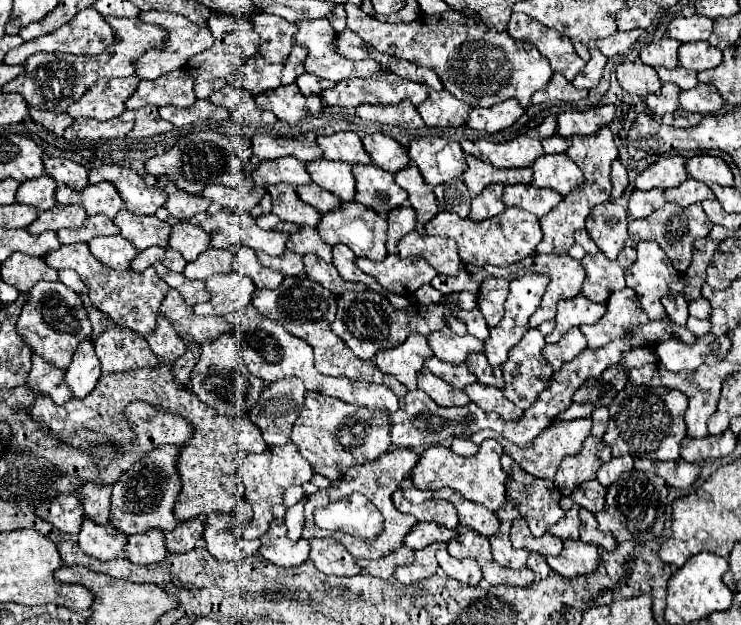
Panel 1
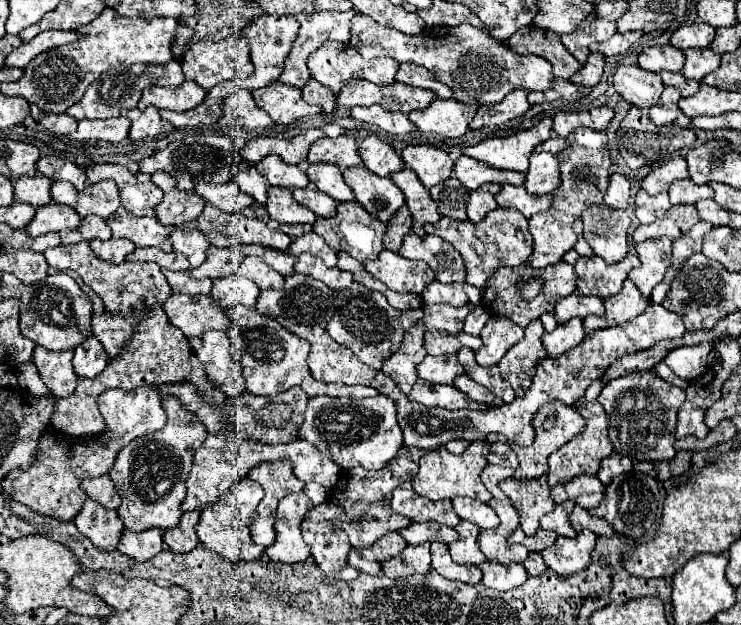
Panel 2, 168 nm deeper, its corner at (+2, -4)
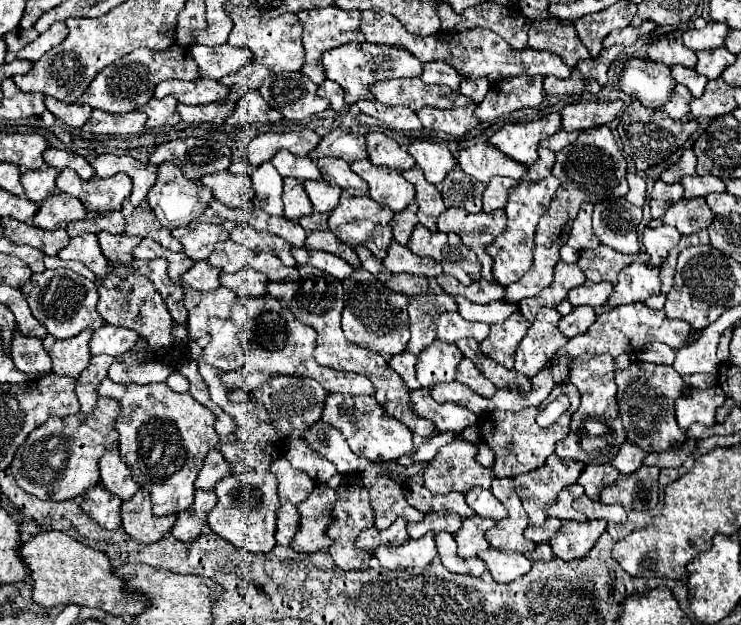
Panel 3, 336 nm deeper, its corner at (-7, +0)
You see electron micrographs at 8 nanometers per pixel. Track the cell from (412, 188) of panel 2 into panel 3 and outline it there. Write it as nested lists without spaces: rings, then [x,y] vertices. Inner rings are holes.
[[[413,167],[413,169],[407,169],[403,171],[403,177],[415,185],[417,189],[417,197],[415,197],[415,203],[419,205],[419,223],[423,227],[427,227],[429,231],[437,231],[435,223],[437,223],[437,217],[445,211],[445,205],[443,205],[443,199],[441,199],[441,193],[437,191],[435,185],[429,185],[429,181],[423,177],[423,171],[419,167]]]

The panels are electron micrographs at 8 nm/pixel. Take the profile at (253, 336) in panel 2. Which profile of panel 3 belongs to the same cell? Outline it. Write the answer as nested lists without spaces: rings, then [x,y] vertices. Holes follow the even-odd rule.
[[[269,295],[237,299],[231,307],[231,319],[239,327],[241,345],[247,355],[247,363],[245,367],[241,367],[241,371],[227,373],[225,383],[229,385],[229,389],[253,391],[265,385],[275,375],[297,375],[297,377],[313,377],[325,387],[325,391],[337,391],[349,395],[359,395],[359,393],[373,395],[375,387],[365,375],[319,367],[319,363],[313,357],[317,333],[311,327],[303,325],[299,319],[295,319],[295,315],[289,313],[285,305],[277,303],[277,299],[271,299]]]

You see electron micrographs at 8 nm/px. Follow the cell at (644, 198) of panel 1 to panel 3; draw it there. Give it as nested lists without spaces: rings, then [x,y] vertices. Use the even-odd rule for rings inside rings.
[[[661,181],[655,183],[653,191],[651,191],[651,215],[653,219],[663,217],[663,213],[667,211],[667,207],[675,201],[679,201],[683,197],[683,187],[681,183],[677,185],[665,185]]]

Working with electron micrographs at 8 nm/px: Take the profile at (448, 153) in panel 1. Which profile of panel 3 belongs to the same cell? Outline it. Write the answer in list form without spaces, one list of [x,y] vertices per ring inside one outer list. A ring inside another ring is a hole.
[[[415,141],[409,147],[409,153],[413,155],[417,167],[425,173],[425,179],[433,185],[441,183],[447,173],[451,173],[457,167],[457,157],[443,145],[429,143],[429,141]]]

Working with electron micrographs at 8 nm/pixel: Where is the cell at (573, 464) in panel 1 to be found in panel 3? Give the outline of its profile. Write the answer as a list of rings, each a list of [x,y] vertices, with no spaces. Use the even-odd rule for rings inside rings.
[[[581,355],[569,365],[569,381],[581,393],[581,407],[571,419],[569,435],[557,443],[557,455],[563,459],[577,459],[583,463],[611,463],[625,441],[625,431],[619,419],[619,407],[615,399],[615,381],[613,381],[613,357],[611,355]]]

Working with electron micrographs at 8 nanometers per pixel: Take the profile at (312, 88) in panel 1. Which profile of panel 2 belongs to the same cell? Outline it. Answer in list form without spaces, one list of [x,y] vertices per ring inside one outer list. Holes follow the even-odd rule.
[[[310,79],[308,85],[302,89],[304,93],[304,99],[308,103],[314,103],[314,105],[320,105],[324,109],[324,113],[332,113],[334,107],[336,107],[336,97],[332,91],[328,91],[328,87],[324,87],[322,83]]]

